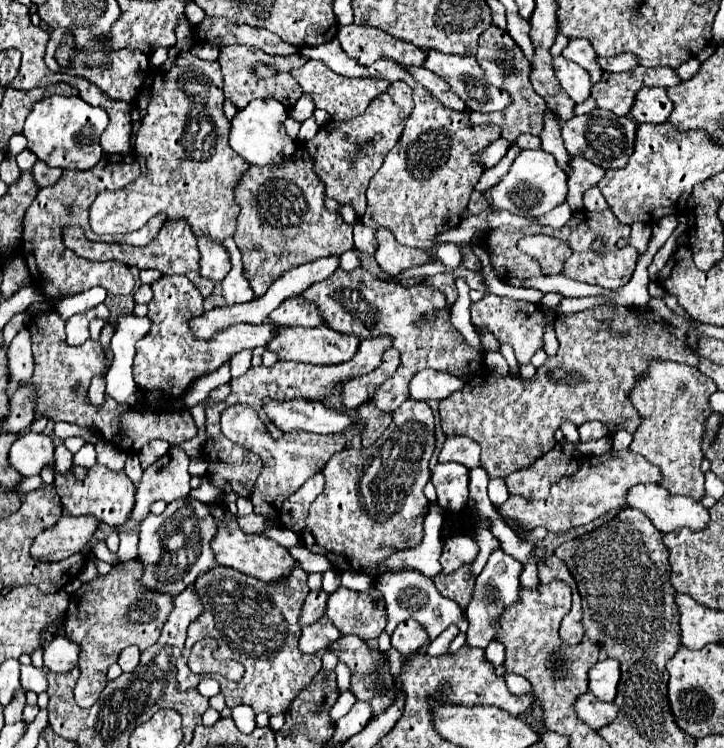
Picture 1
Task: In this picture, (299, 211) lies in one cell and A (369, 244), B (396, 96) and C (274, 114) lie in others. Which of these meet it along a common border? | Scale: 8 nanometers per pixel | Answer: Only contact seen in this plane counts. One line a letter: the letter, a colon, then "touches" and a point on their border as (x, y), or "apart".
A: touches (353, 237)
B: touches (314, 170)
C: touches (280, 163)

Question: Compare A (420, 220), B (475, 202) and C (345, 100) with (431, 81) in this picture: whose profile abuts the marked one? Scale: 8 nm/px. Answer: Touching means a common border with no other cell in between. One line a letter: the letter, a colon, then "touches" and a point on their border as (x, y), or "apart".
A: touches (436, 97)
B: apart
C: apart

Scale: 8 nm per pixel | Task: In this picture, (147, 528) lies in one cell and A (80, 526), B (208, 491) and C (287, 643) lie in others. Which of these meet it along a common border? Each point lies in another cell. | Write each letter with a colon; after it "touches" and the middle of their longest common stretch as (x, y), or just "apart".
A: apart
B: touches (198, 499)
C: touches (203, 574)

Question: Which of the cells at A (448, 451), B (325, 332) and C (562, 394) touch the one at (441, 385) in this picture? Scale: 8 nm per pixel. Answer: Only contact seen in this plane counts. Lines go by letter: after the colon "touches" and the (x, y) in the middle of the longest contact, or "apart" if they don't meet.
A: apart
B: apart
C: touches (454, 393)

